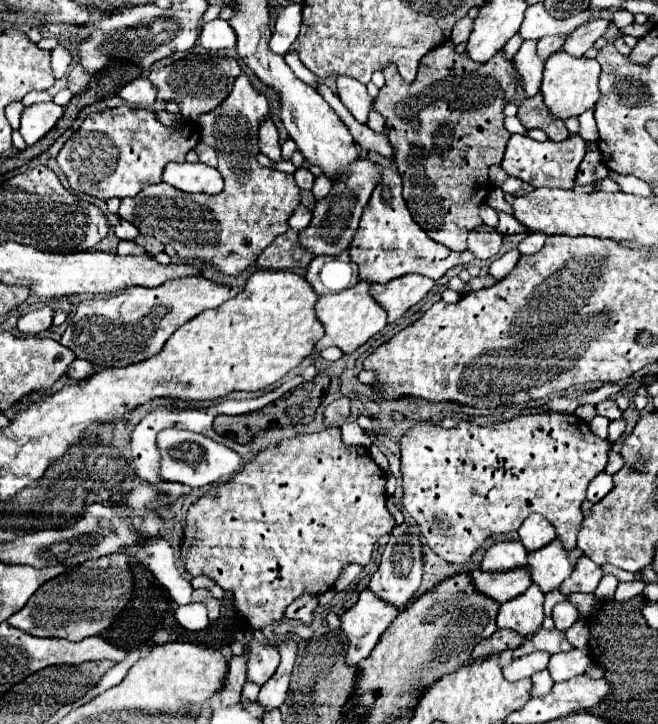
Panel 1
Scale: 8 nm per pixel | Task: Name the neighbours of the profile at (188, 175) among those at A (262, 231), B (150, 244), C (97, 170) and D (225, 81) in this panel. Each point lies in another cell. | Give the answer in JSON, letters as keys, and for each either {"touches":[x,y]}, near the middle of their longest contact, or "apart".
{"A":{"touches":[198,193]},"B":"apart","C":{"touches":[166,165]},"D":"apart"}

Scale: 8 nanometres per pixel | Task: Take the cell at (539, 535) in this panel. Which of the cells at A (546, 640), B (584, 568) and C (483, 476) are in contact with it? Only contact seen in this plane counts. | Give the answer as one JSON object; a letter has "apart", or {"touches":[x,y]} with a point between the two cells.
{"A":"apart","B":"apart","C":{"touches":[542,516]}}

